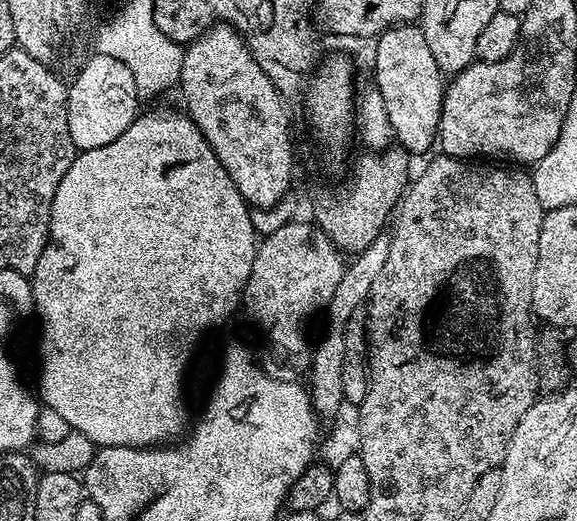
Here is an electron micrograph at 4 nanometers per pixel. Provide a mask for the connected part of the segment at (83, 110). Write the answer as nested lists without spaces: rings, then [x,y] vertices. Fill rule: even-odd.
[[[93,52],[84,62],[68,92],[68,131],[78,151],[103,148],[117,140],[140,113],[141,97],[135,76],[123,60]]]

